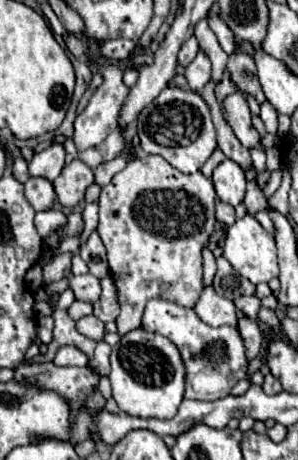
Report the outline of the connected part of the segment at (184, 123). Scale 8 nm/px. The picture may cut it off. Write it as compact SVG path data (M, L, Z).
M181 87L163 89L163 93L159 93L159 97L143 109L137 119L137 135L145 153L165 157L173 167L183 173L197 173L217 147L215 127L211 123L207 103L195 91Z

